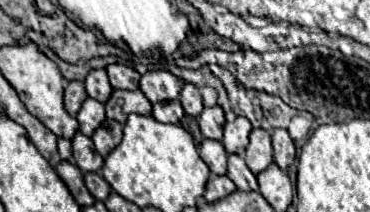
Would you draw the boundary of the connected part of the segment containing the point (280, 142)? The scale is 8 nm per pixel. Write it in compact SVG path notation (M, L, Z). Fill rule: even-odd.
M277 128L275 132L273 132L273 148L275 148L275 164L283 170L283 172L287 172L287 168L293 164L293 160L295 160L295 144L293 144L293 140L291 140L291 136L289 136L289 132L287 130L283 130L283 128Z

